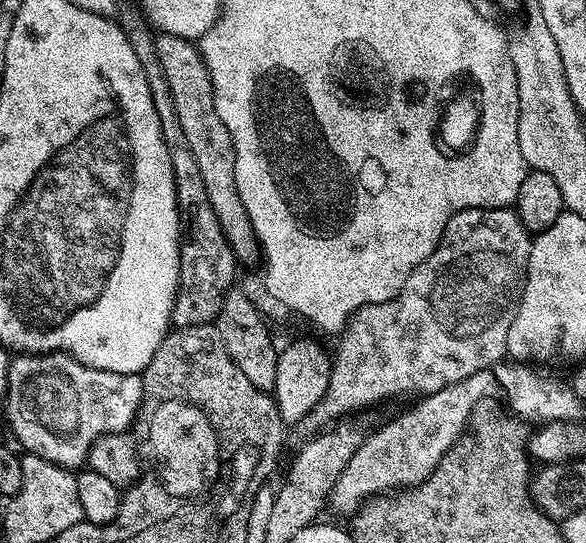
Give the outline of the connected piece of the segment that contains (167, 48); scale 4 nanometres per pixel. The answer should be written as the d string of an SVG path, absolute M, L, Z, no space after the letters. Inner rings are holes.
M161 33L156 37L156 43L162 75L170 87L179 126L186 137L186 146L190 147L190 155L194 155L194 160L198 163L198 171L202 171L202 183L206 183L210 207L214 207L214 215L218 215L222 231L237 262L244 264L245 261L252 265L256 261L257 264L262 257L260 244L256 242L254 227L246 215L246 207L242 207L238 187L234 183L234 143L230 139L230 131L226 131L226 123L218 119L210 71L199 48L193 42L169 33Z

